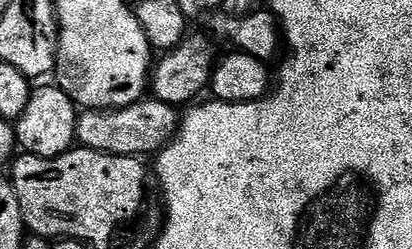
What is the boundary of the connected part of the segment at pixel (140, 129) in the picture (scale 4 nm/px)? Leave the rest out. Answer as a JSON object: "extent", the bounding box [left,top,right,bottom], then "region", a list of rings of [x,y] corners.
{"extent":[77,97,180,156],"region":[[[153,97],[111,111],[83,110],[78,117],[77,142],[83,147],[109,155],[153,156],[162,150],[180,130],[179,108]]]}

